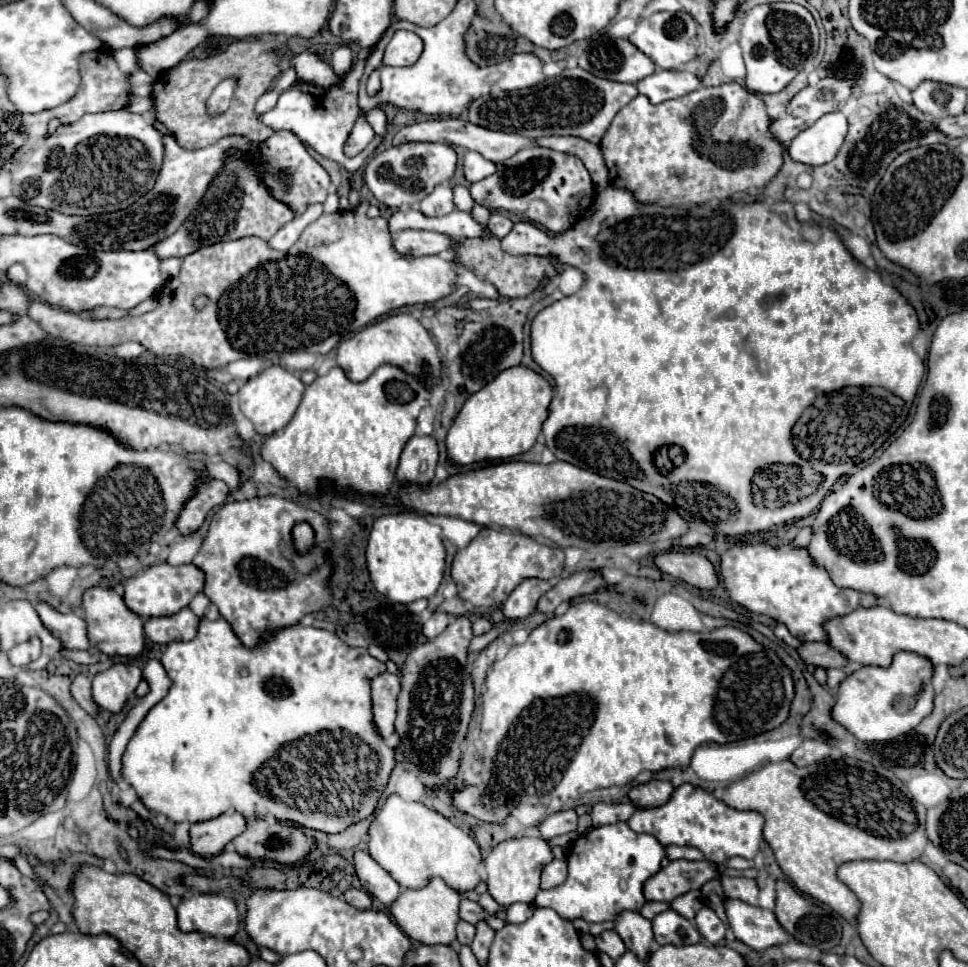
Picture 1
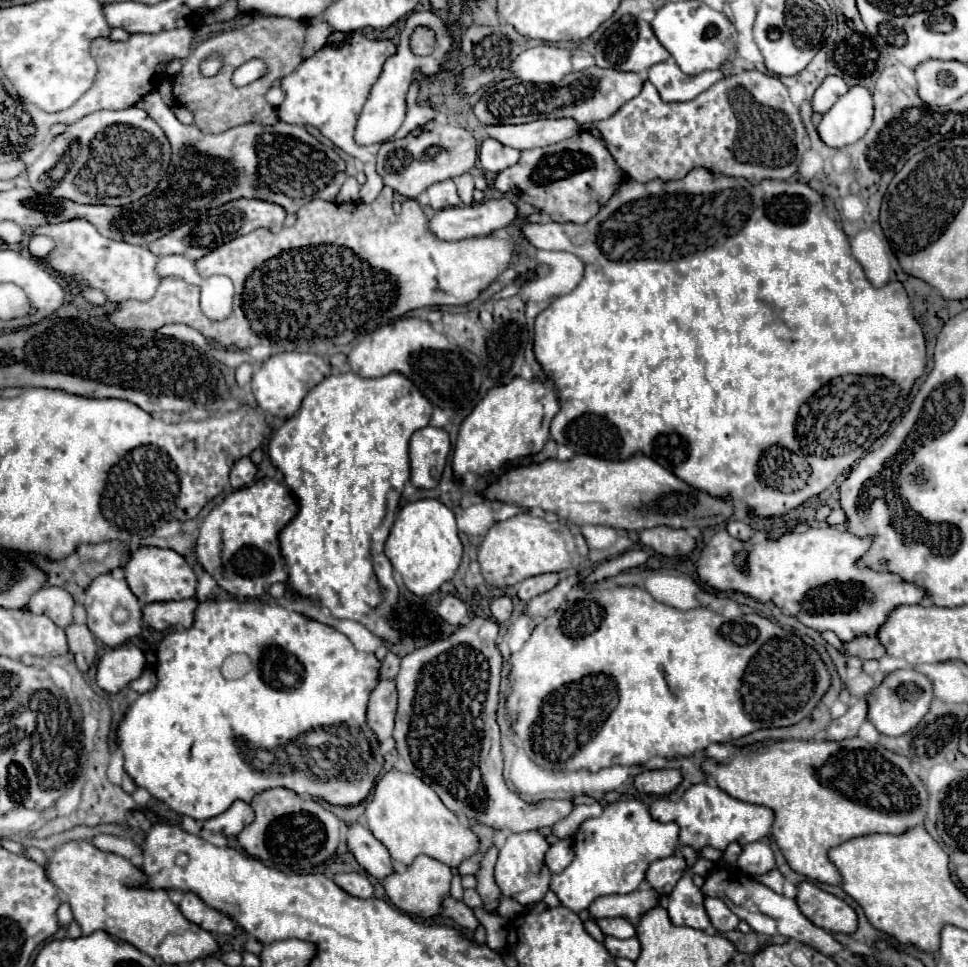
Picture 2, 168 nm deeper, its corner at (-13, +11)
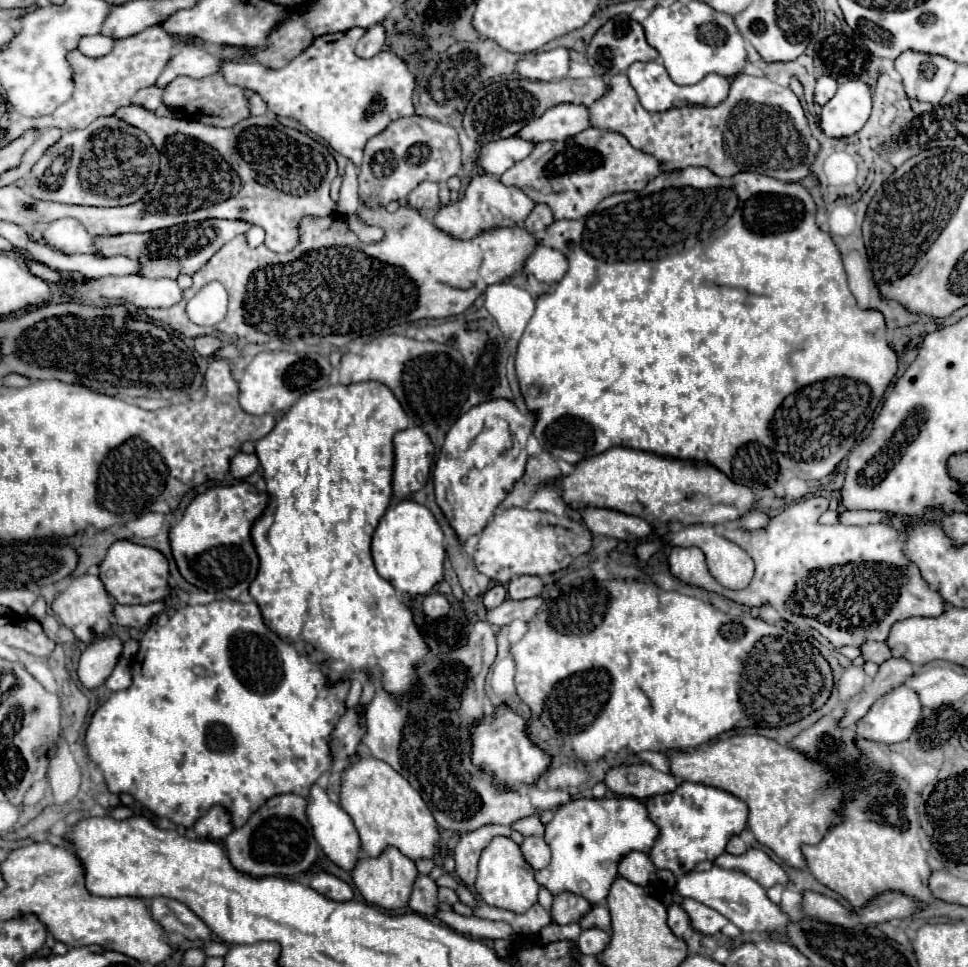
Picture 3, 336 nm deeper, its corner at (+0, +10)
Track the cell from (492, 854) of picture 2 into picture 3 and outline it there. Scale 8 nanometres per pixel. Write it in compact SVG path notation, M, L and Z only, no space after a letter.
M489 824L483 826L479 830L467 832L459 838L455 850L453 850L453 858L455 858L455 870L457 876L461 878L461 882L465 886L473 886L475 884L475 876L477 876L477 862L481 856L481 850L495 838L495 836L509 836L511 828L509 826L499 826L499 824Z

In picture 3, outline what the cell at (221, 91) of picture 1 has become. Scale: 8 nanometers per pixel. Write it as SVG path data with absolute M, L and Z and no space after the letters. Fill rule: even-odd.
M353 28L341 34L327 34L327 36L319 36L313 40L313 44L303 50L297 58L293 58L287 66L283 66L281 70L273 70L267 68L259 62L235 62L235 60L219 60L217 54L209 52L205 46L195 46L195 44L185 44L181 46L171 60L167 62L165 70L161 72L157 86L165 88L167 84L171 84L177 76L191 76L191 78L205 78L211 74L221 72L227 84L235 84L243 90L253 90L257 92L265 104L269 106L269 110L277 116L287 116L297 120L299 124L307 126L307 130L311 130L313 134L325 138L331 148L335 148L339 154L343 154L345 158L353 160L357 166L361 164L361 156L363 156L363 146L365 142L373 136L379 134L381 130L385 130L385 126L389 126L389 122L397 120L397 118L405 118L411 116L413 110L413 90L415 90L415 76L413 72L407 68L407 64L403 62L401 56L393 54L393 52L379 52L377 56L365 60L355 56L355 44L361 38L361 28ZM375 96L381 100L381 110L373 112L367 116L367 110L375 104Z

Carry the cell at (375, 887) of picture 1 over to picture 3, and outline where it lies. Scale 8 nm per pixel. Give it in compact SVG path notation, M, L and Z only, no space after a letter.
M311 786L305 814L307 814L307 820L313 828L313 836L315 836L317 844L321 846L321 850L325 852L325 856L329 856L329 860L335 862L337 866L341 866L343 870L353 870L361 844L359 844L359 834L357 834L349 814L339 804L329 800L327 792L319 786Z

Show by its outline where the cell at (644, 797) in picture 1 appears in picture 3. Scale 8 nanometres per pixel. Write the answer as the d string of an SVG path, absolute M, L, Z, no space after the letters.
M621 764L607 770L605 786L617 796L643 800L655 794L673 792L677 782L671 774L659 772L649 764Z

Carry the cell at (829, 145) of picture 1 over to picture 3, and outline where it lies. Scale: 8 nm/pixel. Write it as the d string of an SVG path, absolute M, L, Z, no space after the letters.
M849 80L823 106L821 130L833 138L853 136L871 114L871 88L861 80Z

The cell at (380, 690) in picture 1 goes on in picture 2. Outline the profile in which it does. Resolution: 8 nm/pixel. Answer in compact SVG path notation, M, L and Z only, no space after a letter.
M382 679L370 695L368 703L368 725L374 729L378 742L378 751L387 761L395 747L393 739L394 719L398 709L398 691L394 679Z

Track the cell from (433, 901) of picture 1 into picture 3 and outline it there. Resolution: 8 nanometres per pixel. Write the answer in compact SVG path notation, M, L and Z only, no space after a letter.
M387 846L377 858L365 858L365 856L361 856L357 860L355 868L351 870L353 884L359 888L359 892L363 894L363 898L369 904L381 906L385 910L395 910L395 908L407 906L409 886L413 886L413 878L417 878L417 874L419 872L417 872L413 860L409 860L405 854L401 854L393 846Z

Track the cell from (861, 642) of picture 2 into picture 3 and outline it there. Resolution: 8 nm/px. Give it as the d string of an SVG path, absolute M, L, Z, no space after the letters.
M865 642L865 646L861 646L863 658L869 662L877 662L883 664L885 660L891 658L891 650L885 642Z

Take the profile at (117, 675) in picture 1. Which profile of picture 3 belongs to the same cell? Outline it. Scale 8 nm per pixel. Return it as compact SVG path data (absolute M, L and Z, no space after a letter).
M101 636L93 640L93 644L89 644L81 652L81 660L77 668L81 684L85 688L101 686L113 672L121 650L123 650L123 642L117 636Z

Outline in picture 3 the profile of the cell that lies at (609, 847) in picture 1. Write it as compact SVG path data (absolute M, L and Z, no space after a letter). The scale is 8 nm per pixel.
M579 798L579 800L571 800L563 806L559 806L553 820L545 826L543 840L551 848L551 862L543 870L535 872L535 880L541 886L549 888L551 894L569 890L573 894L583 896L591 904L599 904L605 900L605 894L609 894L609 882L613 882L613 878L617 878L617 862L633 850L649 852L649 846L653 846L653 838L657 838L657 826L653 826L653 822L649 822L645 806L635 798L599 798L599 800Z

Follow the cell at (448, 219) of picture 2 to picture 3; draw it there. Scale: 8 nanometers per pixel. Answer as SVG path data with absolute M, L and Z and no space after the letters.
M479 174L469 182L465 196L459 202L443 206L437 212L435 226L453 234L455 238L473 238L483 230L503 228L507 224L519 224L521 226L533 208L535 208L535 202L521 188L505 186L497 178L491 178L487 174Z

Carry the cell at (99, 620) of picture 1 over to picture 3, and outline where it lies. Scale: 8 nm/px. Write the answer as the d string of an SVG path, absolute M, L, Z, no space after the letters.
M77 576L71 580L65 592L61 592L51 604L55 616L77 636L77 640L89 644L93 638L109 632L109 610L111 598L105 594L105 586L97 576Z

